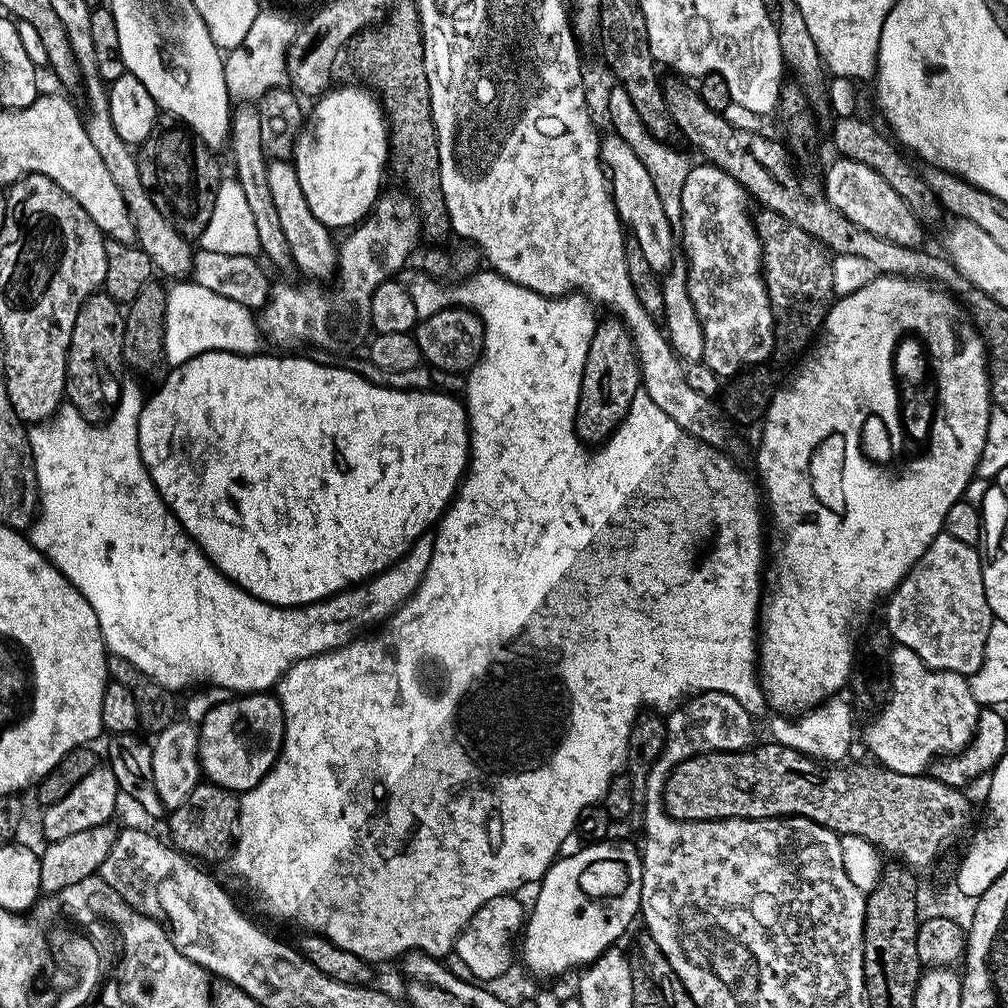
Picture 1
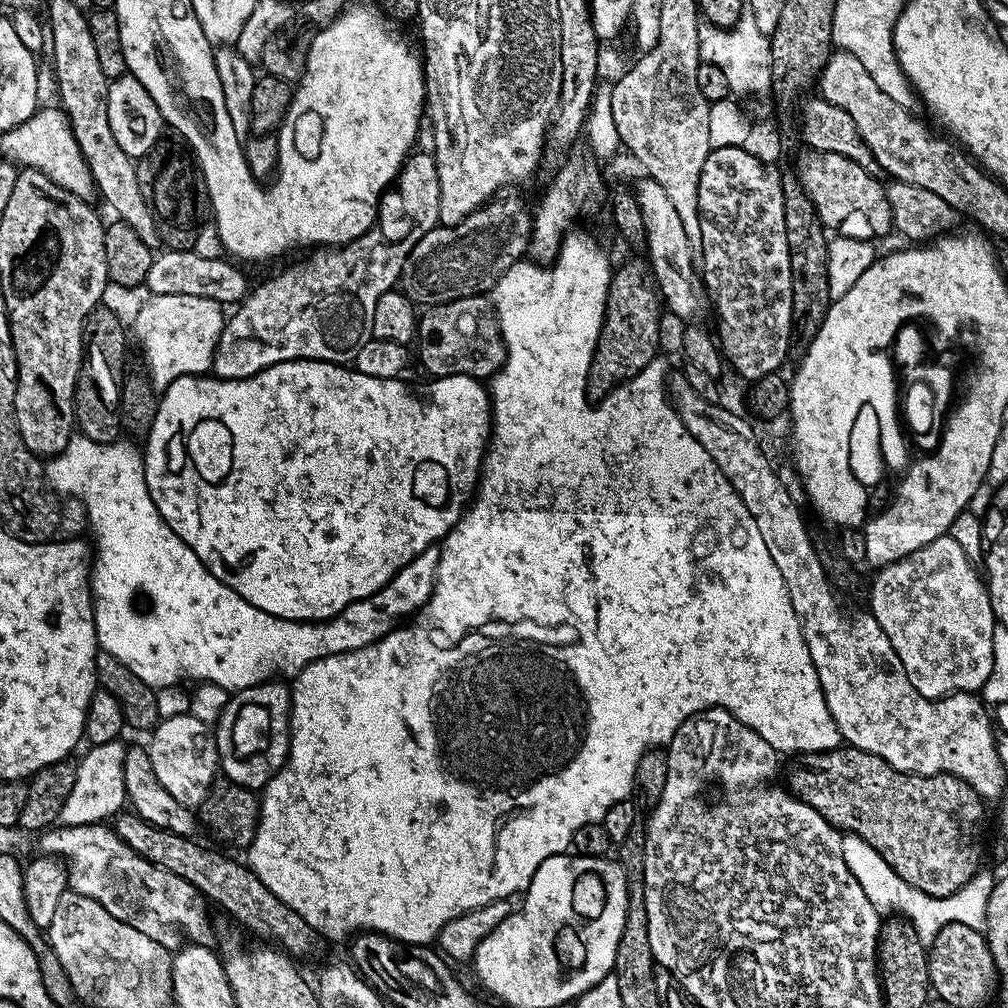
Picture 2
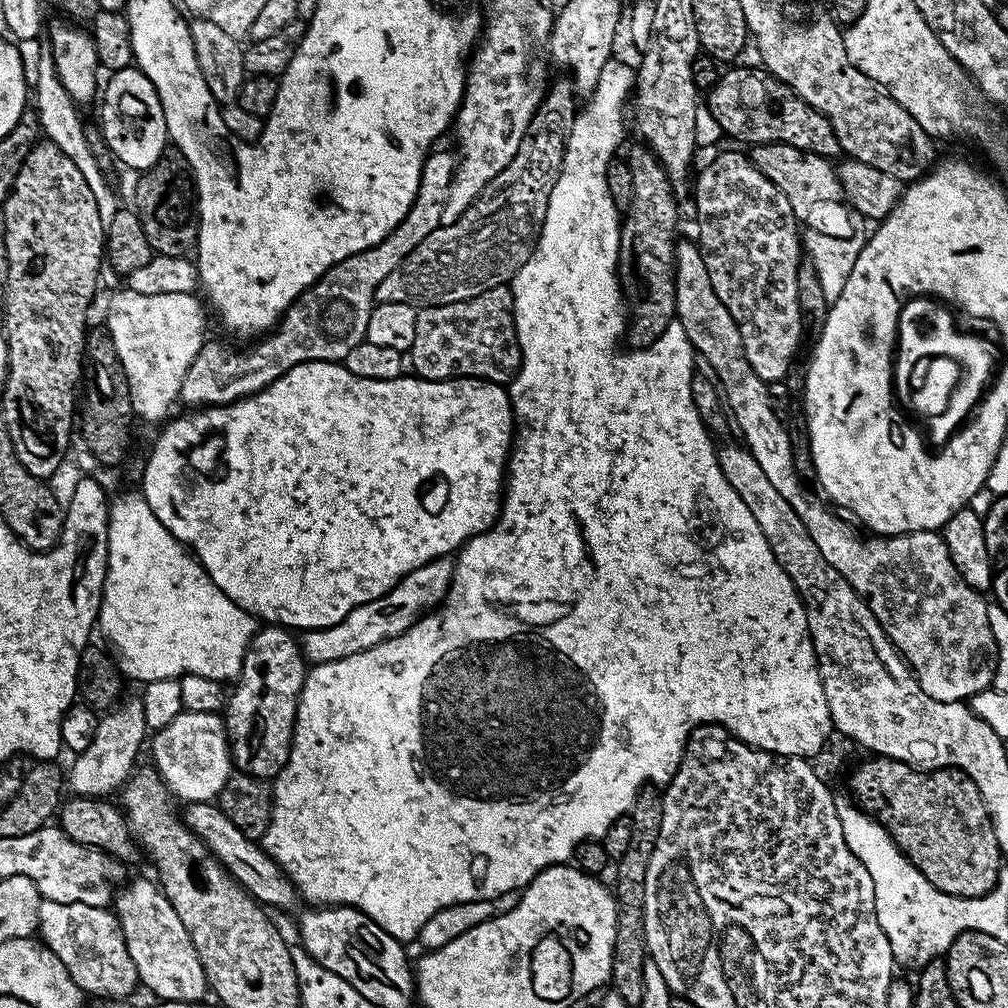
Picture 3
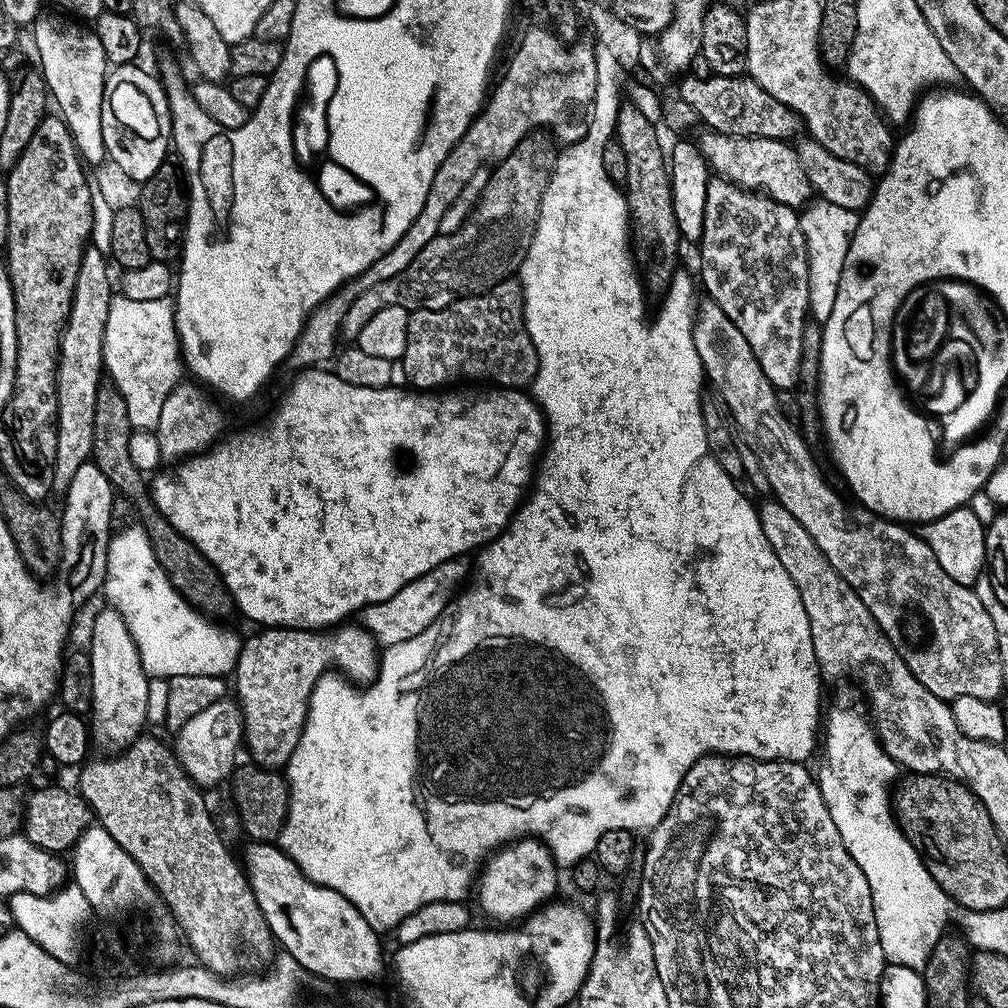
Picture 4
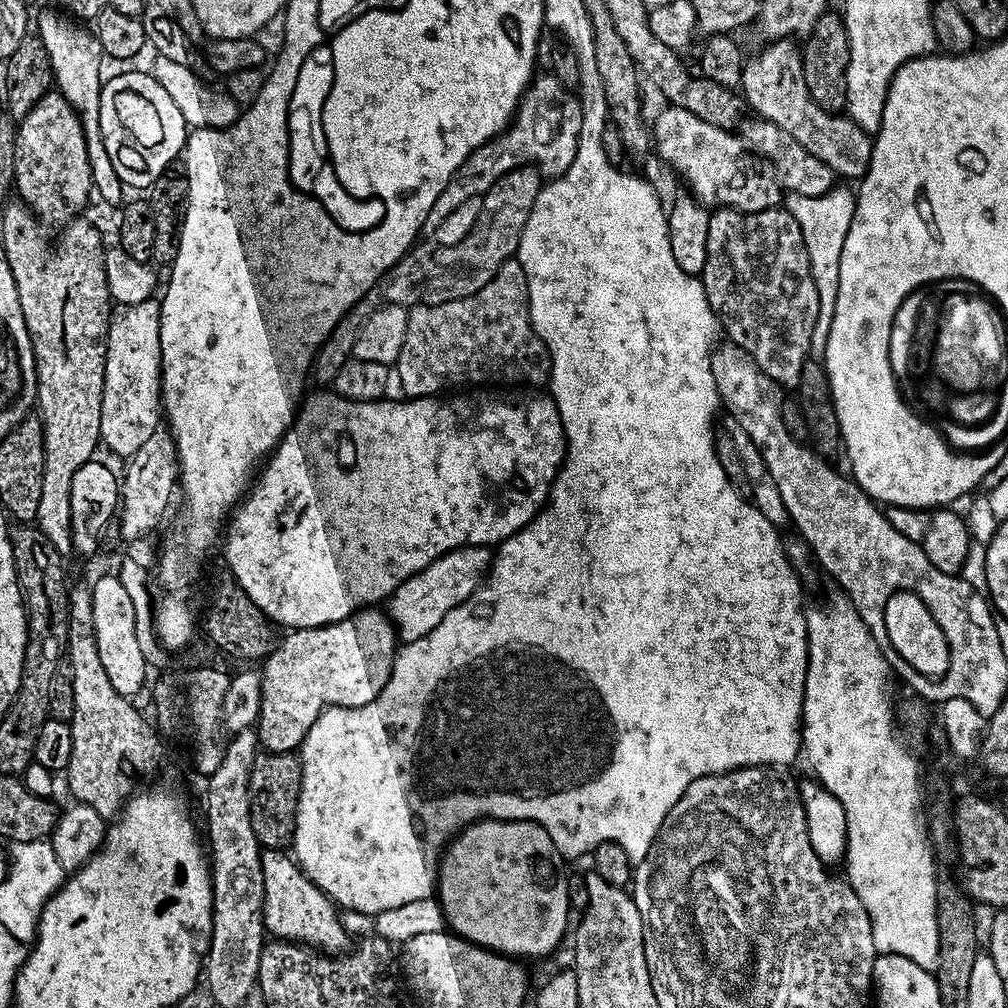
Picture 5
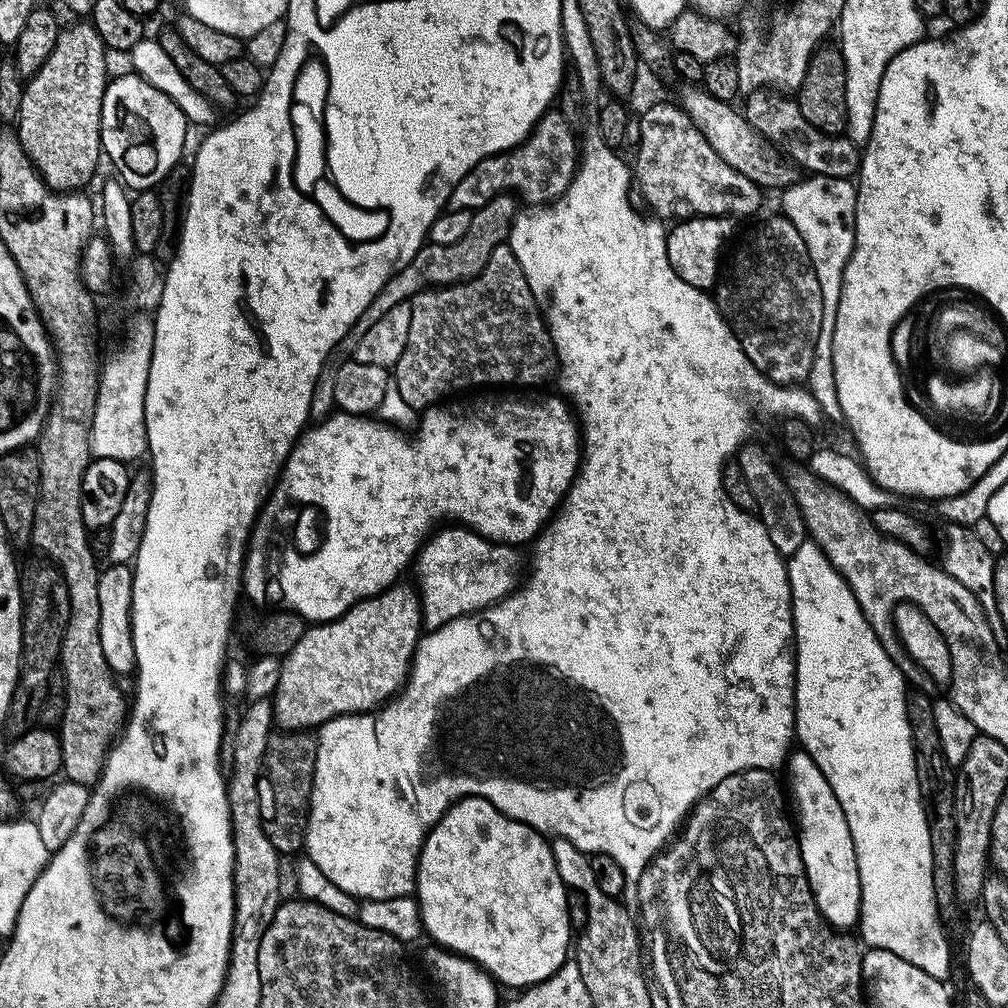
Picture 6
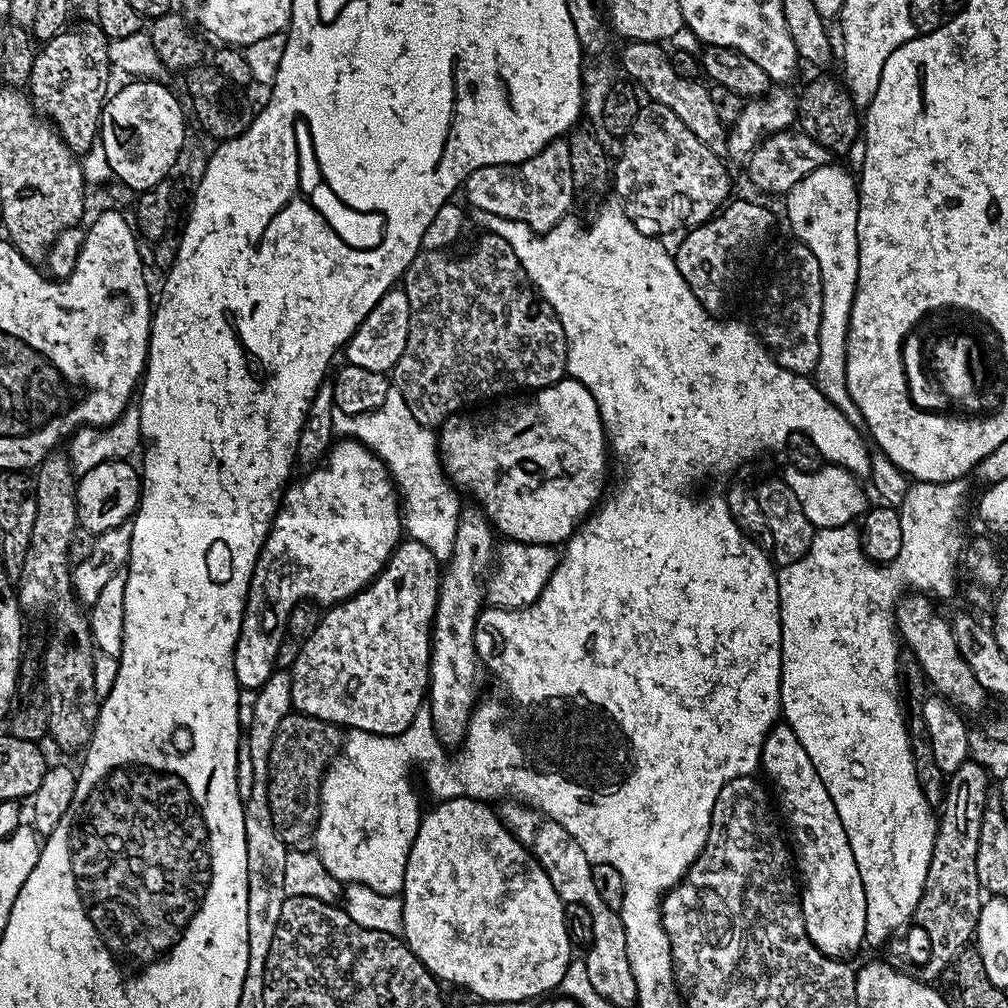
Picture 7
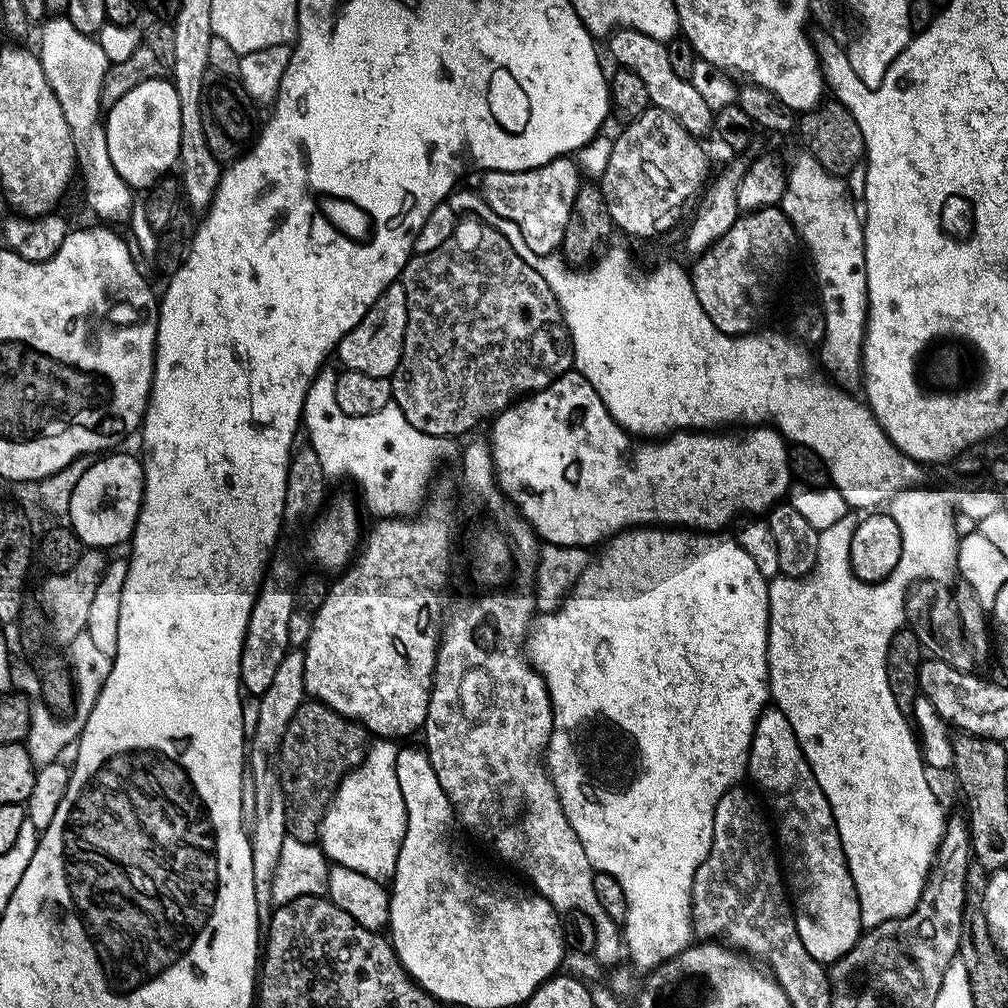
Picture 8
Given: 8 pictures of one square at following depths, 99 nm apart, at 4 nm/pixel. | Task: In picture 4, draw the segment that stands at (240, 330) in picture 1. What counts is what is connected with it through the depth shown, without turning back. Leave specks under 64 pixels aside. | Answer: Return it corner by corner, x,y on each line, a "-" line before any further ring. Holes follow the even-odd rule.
123,294
113,295
110,302
110,314
106,314
106,334
104,335
104,367
107,375
112,375
111,383
126,402
126,414
130,416
133,429
158,426
158,417
162,414
162,402
181,383
182,357
180,339
176,333
176,305
171,299
157,298
154,301
138,302

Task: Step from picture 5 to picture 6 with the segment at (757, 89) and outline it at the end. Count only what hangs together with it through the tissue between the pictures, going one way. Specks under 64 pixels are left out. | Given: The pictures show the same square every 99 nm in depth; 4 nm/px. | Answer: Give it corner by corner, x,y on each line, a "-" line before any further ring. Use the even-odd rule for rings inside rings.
761,90
749,95
746,102
748,105
743,105
742,111
750,126
754,126
754,130
758,130
758,134
769,144
783,150
787,159
795,164
797,169
804,171
805,168
805,173
808,174
833,176
843,180
859,173
861,149
853,144
847,135
823,132
810,126
810,122
802,118
802,110
795,99

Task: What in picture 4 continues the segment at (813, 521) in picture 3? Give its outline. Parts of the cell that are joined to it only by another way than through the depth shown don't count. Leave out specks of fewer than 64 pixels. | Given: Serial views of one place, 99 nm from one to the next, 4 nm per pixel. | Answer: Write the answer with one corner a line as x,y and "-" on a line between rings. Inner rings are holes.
704,298
704,301
701,299
697,303
696,319
692,322
692,333
694,334
694,350
698,350
698,358
704,367
707,383
711,385
715,392
722,394
722,398
728,407
728,415
732,417
733,425
758,456
758,461
762,464
762,468
769,478
771,495
782,506
786,506
786,510
790,510
790,514
794,514
794,518
798,518
798,522
802,522
806,534
810,534
810,538
814,538
814,542
818,545
818,550
822,550
822,554
826,554
826,562
830,562
830,566
834,566
834,570
838,570
838,574
852,587
854,594
858,594
858,598
862,598
862,602
866,602
866,610
870,610
870,614
874,614
878,626
883,630
886,639
896,647
897,654
906,662
910,674
914,674
914,678
918,678
918,682
922,682
922,686
926,686
926,690
930,690
930,694
934,694
939,700
945,702
951,702
960,696
995,701
997,699
996,695
1004,688
1006,665
1002,662
998,650
998,638
994,634
994,622
990,622
990,614
986,614
982,602
978,602
975,591
954,582
954,578
950,578
950,574
946,574
946,570
942,570
942,566
938,566
938,558
934,558
934,550
930,550
930,546
926,546
926,542
911,527
895,520
887,520
884,516
879,516
878,513
871,512
868,508
856,506
853,507
852,512
851,506
824,481
824,476
820,473
815,458
812,457
815,456
813,449
804,443
804,438
800,435
797,425
786,419
780,412
778,398
776,397
778,389
772,385
770,378
766,378
766,374
762,374
762,366
758,366
758,358
754,358
754,350
750,350
750,342
746,342
742,330
738,330
738,326
734,326
734,322
730,322
730,318
726,318
726,314
722,310
722,306
718,306
718,302
714,302
711,298

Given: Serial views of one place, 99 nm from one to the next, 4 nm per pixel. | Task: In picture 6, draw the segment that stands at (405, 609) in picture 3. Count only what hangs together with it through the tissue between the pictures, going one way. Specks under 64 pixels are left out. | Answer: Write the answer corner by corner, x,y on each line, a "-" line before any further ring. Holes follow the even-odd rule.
444,526
429,535
414,561
423,627
441,628
454,618
473,615
509,595
522,576
516,552
513,545
496,544
463,526

